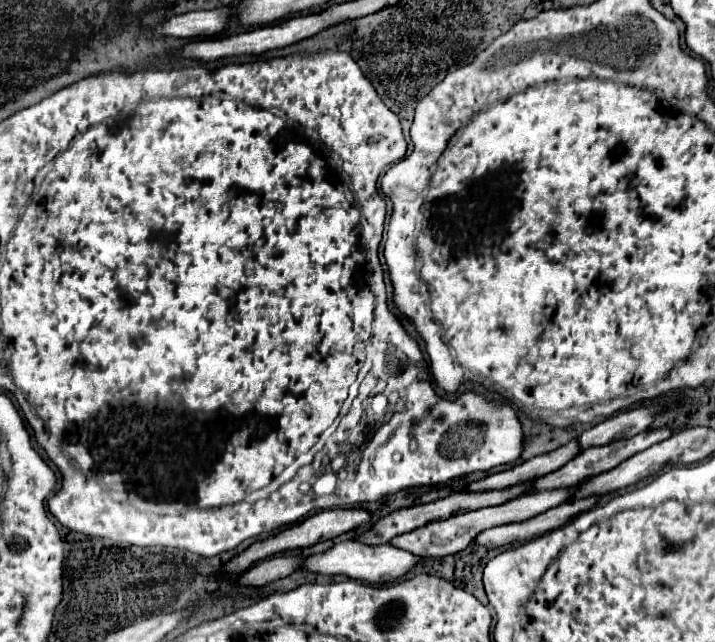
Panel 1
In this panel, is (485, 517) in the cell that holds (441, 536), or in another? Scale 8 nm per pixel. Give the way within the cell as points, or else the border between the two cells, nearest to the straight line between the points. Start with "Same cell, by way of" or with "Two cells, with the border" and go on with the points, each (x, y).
Same cell, by way of (445, 532)

